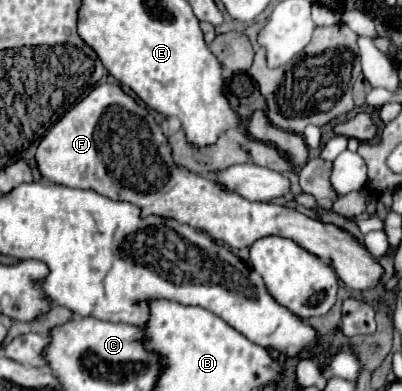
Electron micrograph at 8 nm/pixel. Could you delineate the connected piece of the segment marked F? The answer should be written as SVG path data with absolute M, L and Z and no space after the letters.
M108 82L96 84L94 90L84 100L80 100L70 112L66 112L58 120L58 124L38 144L36 164L38 164L40 174L54 184L86 188L86 190L94 190L110 200L132 202L142 208L142 216L156 214L162 218L174 218L180 224L188 224L196 230L210 234L212 238L228 244L230 248L252 246L258 238L272 236L272 234L290 238L298 246L308 250L310 254L328 262L336 270L338 278L352 290L376 288L384 276L384 268L380 266L380 262L346 228L340 228L330 222L322 222L320 218L312 218L304 212L298 212L294 208L280 206L274 202L250 202L250 200L222 188L220 184L212 182L210 178L176 168L176 164L170 158L170 144L168 144L166 136L162 134L160 126L156 124L154 116L140 102L136 102L130 94L126 94L118 84L108 84Z

